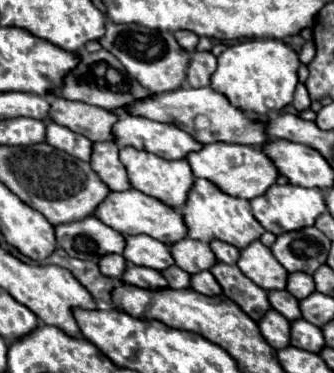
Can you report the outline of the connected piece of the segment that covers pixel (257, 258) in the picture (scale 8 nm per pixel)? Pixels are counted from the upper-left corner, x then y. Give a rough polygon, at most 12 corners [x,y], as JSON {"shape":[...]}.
{"shape":[[259,240],[237,266],[263,290],[283,290],[287,270]]}

